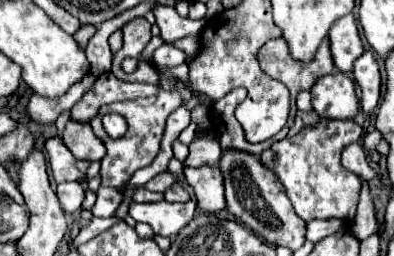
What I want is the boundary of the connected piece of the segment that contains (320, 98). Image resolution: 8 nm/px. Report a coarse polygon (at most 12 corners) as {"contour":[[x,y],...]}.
{"contour":[[344,73],[320,77],[312,105],[320,119],[354,119],[360,107]]}

